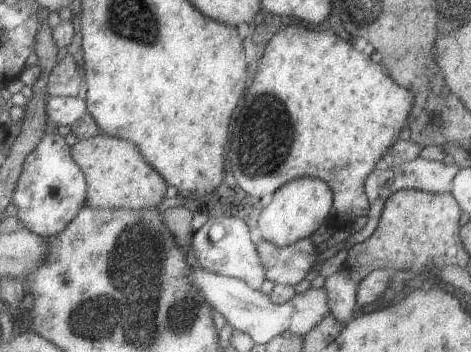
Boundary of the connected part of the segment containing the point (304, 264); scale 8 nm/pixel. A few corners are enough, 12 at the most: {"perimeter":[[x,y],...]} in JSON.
{"perimeter":[[309,237],[283,247],[261,238],[267,279],[294,286],[318,265]]}

